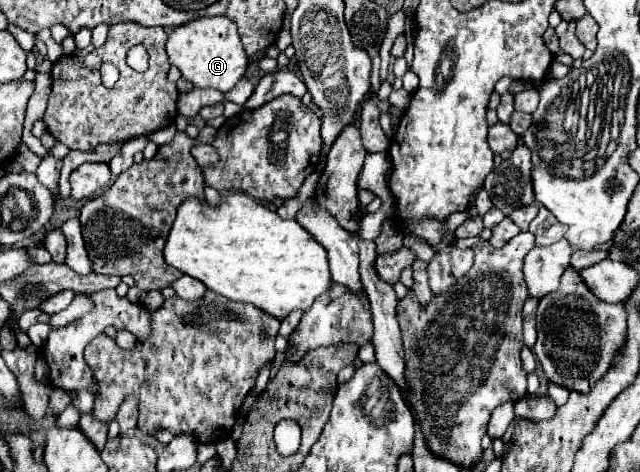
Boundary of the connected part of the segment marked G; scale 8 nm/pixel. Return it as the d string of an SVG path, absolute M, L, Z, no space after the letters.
M200 16L172 28L166 40L166 52L170 64L182 72L182 78L190 80L196 88L214 88L220 92L228 92L236 86L236 82L244 76L248 62L236 24L226 16Z

